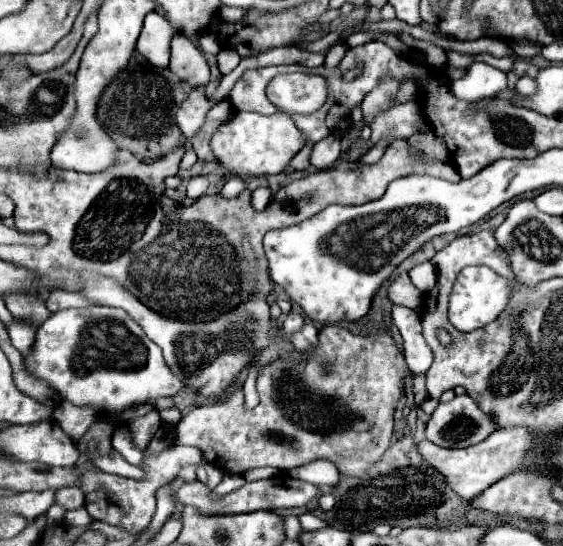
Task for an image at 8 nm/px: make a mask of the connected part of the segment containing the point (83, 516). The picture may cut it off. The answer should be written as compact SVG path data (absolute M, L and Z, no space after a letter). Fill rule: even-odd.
M82 506L78 509L67 511L64 515L63 522L66 523L66 525L86 526L92 522L92 518L85 507Z

